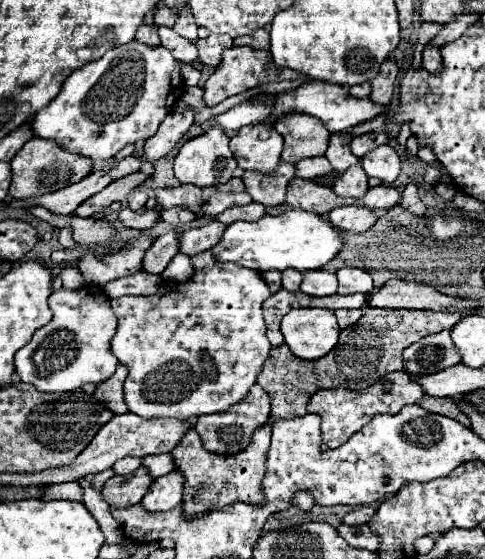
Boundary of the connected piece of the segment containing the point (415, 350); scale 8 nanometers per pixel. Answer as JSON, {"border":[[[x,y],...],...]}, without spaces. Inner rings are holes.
{"border":[[[441,331],[429,337],[423,337],[421,341],[407,347],[403,353],[405,359],[405,371],[411,375],[427,375],[431,371],[443,371],[447,367],[453,367],[461,361],[461,355],[457,353],[451,331]]]}

